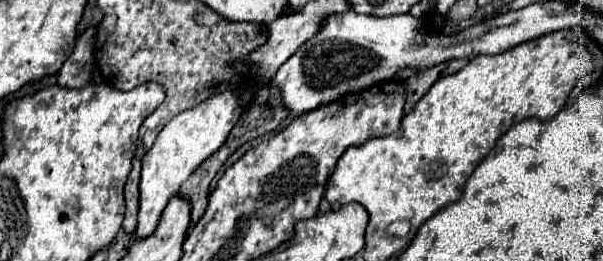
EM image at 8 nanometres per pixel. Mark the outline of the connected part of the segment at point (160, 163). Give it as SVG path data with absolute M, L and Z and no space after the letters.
M250 88L240 96L234 92L222 92L192 110L180 112L164 126L154 146L142 158L142 204L138 210L138 226L134 232L136 240L148 238L156 230L168 200L176 196L182 182L186 182L192 172L226 142L232 126L236 126L236 122L240 120L242 108L248 100Z

